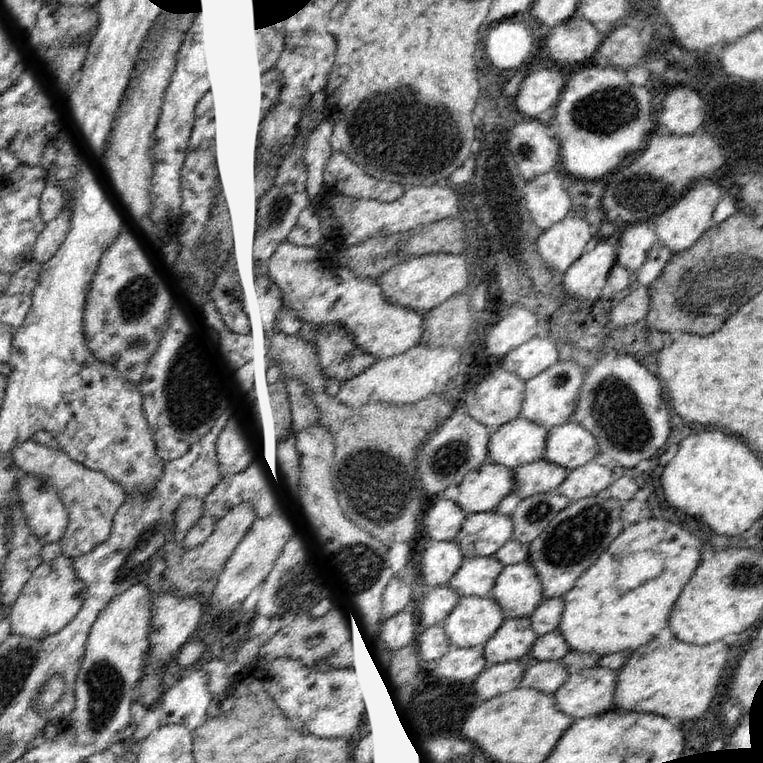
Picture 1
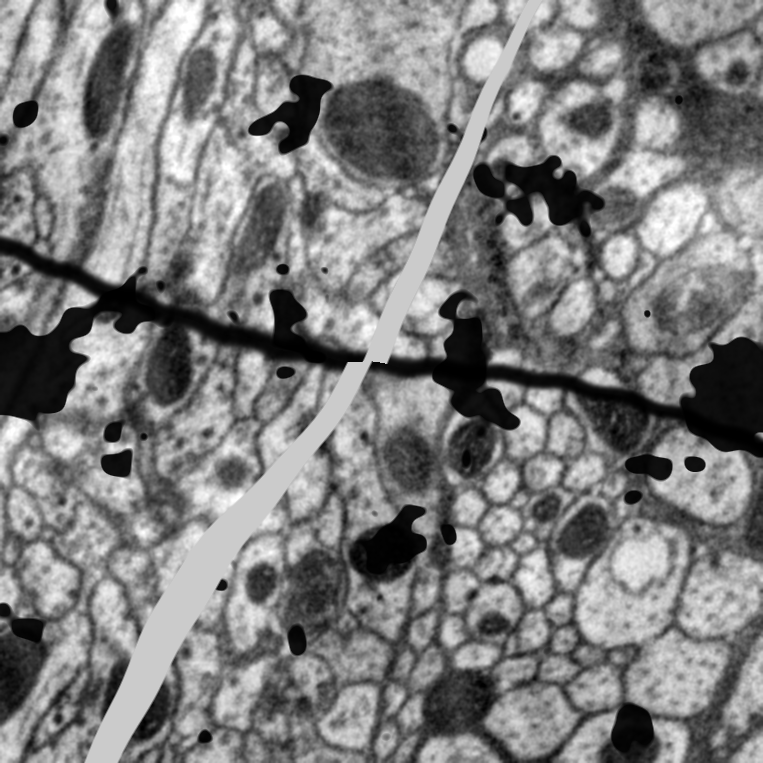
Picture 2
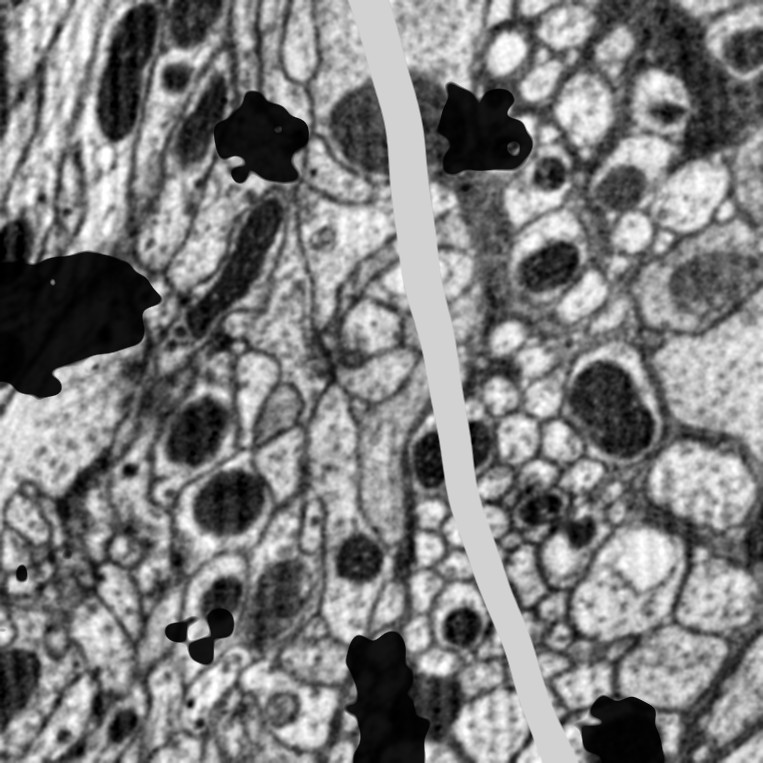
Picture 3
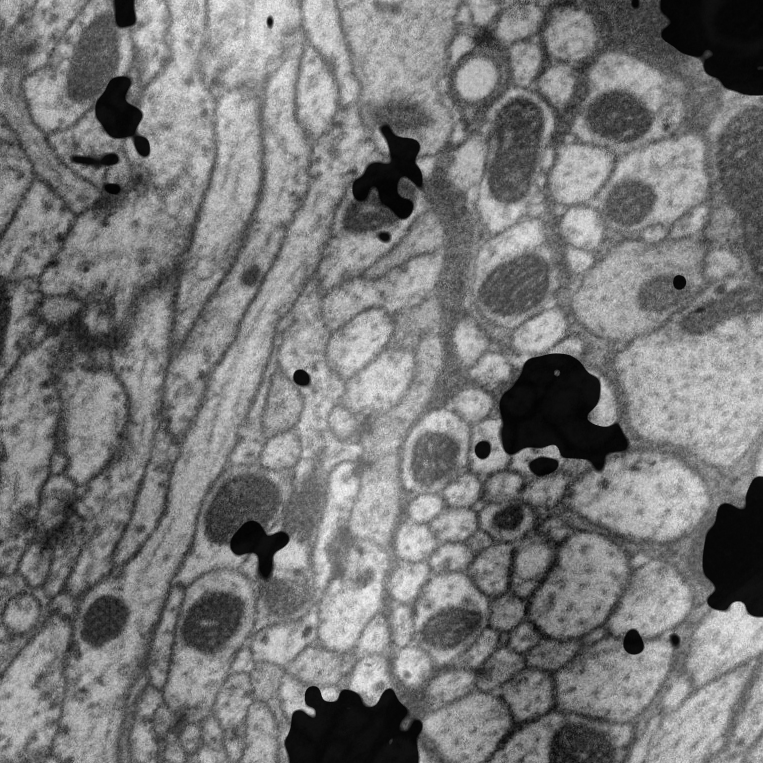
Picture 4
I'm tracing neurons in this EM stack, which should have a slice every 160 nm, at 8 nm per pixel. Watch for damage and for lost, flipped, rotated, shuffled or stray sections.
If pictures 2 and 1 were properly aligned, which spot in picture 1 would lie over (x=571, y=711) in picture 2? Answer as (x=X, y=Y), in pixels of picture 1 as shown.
(x=547, y=720)

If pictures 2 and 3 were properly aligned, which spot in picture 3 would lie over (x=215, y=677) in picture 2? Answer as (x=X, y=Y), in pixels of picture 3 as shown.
(x=179, y=679)

